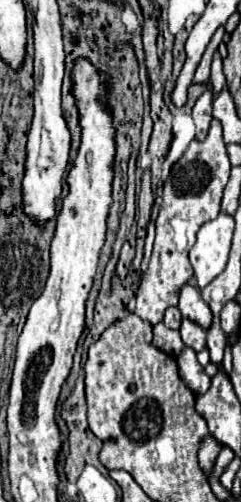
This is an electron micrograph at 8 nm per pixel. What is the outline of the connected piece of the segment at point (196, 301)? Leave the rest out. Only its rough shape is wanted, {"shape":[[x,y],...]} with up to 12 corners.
{"shape":[[189,283],[179,291],[183,317],[203,329],[211,325],[211,311],[197,287]]}

